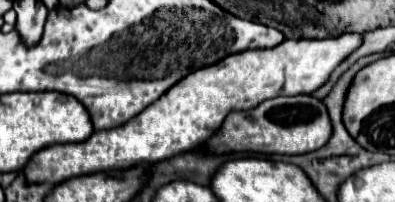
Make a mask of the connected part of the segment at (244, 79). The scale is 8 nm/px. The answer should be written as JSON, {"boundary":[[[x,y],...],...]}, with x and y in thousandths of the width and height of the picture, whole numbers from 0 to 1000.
{"boundary":[[[866,168],[825,198],[719,198],[694,238],[587,267],[587,287],[557,297],[547,327],[522,327],[516,347],[496,347],[496,366],[476,366],[476,386],[461,386],[461,406],[435,426],[425,465],[319,614],[248,644],[197,713],[142,713],[101,743],[66,812],[61,861],[81,901],[152,911],[187,871],[314,842],[359,802],[390,812],[496,743],[527,703],[527,673],[537,683],[537,663],[547,663],[587,545],[633,545],[709,465],[800,455],[830,406],[846,337],[911,228],[916,168]]]}

